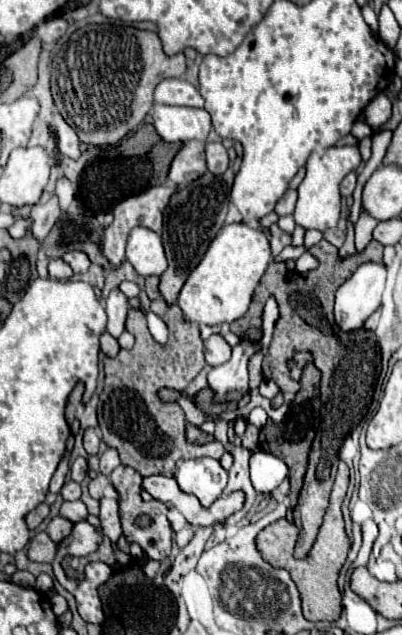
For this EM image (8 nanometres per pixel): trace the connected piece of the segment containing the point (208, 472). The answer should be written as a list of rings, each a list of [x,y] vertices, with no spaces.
[[[213,457],[183,461],[177,469],[177,483],[183,491],[195,495],[203,507],[209,507],[227,485],[227,471]]]

